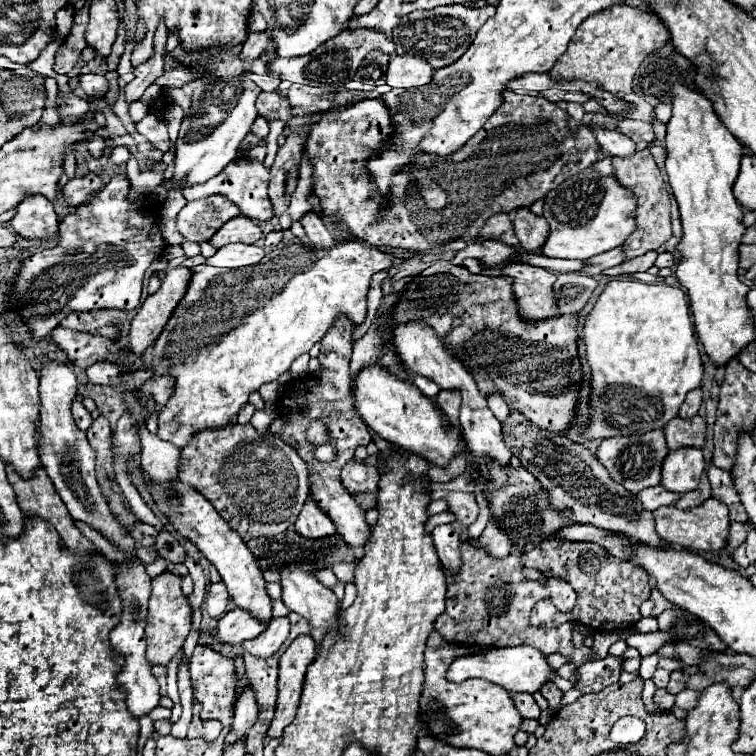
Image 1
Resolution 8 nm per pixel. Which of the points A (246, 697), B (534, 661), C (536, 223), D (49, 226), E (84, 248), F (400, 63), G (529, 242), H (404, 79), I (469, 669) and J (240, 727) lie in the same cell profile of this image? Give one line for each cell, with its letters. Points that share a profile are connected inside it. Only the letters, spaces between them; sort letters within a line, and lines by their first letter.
A J
B I
C G
D
E
F H

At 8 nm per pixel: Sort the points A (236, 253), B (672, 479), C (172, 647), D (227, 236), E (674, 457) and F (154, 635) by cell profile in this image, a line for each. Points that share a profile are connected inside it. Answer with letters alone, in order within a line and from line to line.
A
B E
C F
D

